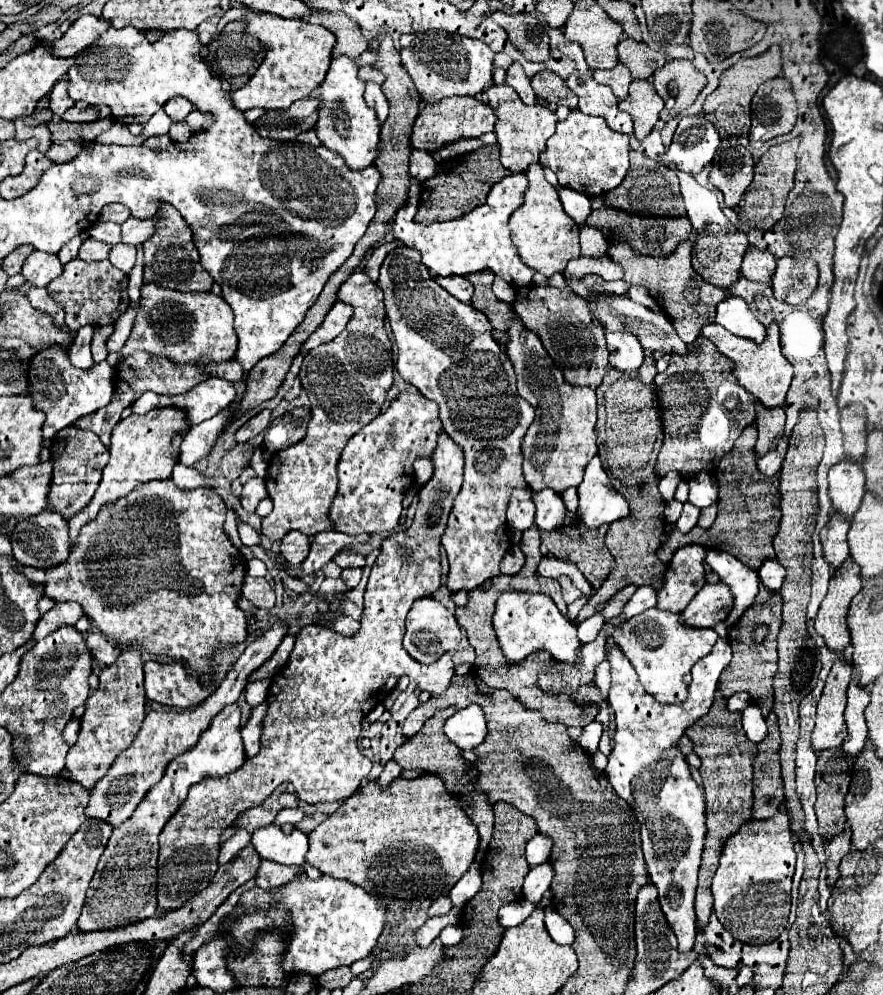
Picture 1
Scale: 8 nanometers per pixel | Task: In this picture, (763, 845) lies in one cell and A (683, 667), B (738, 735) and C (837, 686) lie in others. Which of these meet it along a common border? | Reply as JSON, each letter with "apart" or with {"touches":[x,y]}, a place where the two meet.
{"A":"apart","B":{"touches":[718,863]},"C":"apart"}

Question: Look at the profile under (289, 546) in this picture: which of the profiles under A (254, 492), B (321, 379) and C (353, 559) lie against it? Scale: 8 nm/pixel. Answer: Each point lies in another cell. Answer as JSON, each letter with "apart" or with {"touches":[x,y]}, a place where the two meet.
{"A":"apart","B":{"touches":[296,530]},"C":"apart"}

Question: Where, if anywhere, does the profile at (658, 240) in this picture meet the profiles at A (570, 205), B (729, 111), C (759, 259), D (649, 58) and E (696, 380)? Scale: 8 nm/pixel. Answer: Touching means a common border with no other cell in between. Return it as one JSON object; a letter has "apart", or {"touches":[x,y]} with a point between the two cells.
{"A":{"touches":[591,209]},"B":"apart","C":"apart","D":"apart","E":"apart"}

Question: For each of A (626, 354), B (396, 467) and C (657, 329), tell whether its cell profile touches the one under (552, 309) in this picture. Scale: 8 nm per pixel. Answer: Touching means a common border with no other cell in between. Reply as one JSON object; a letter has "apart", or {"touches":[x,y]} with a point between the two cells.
{"A":{"touches":[607,350]},"B":"apart","C":{"touches":[594,317]}}

